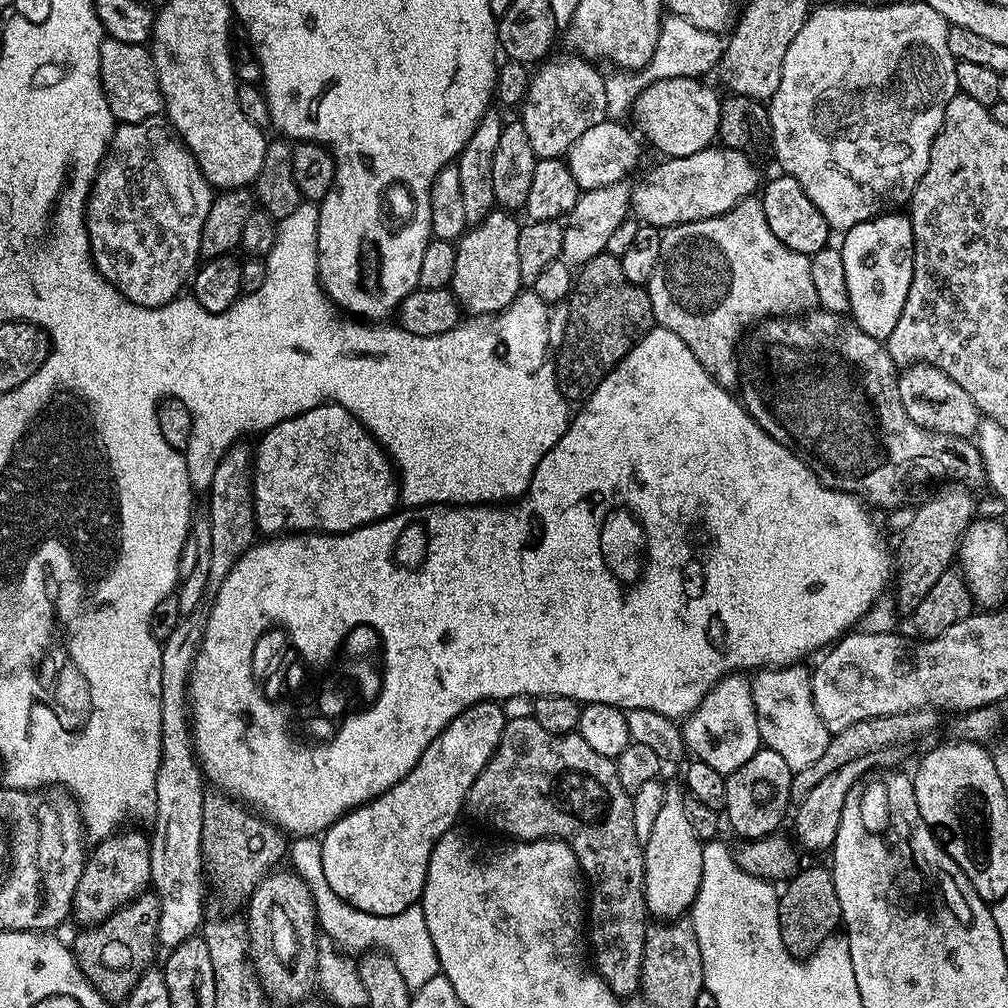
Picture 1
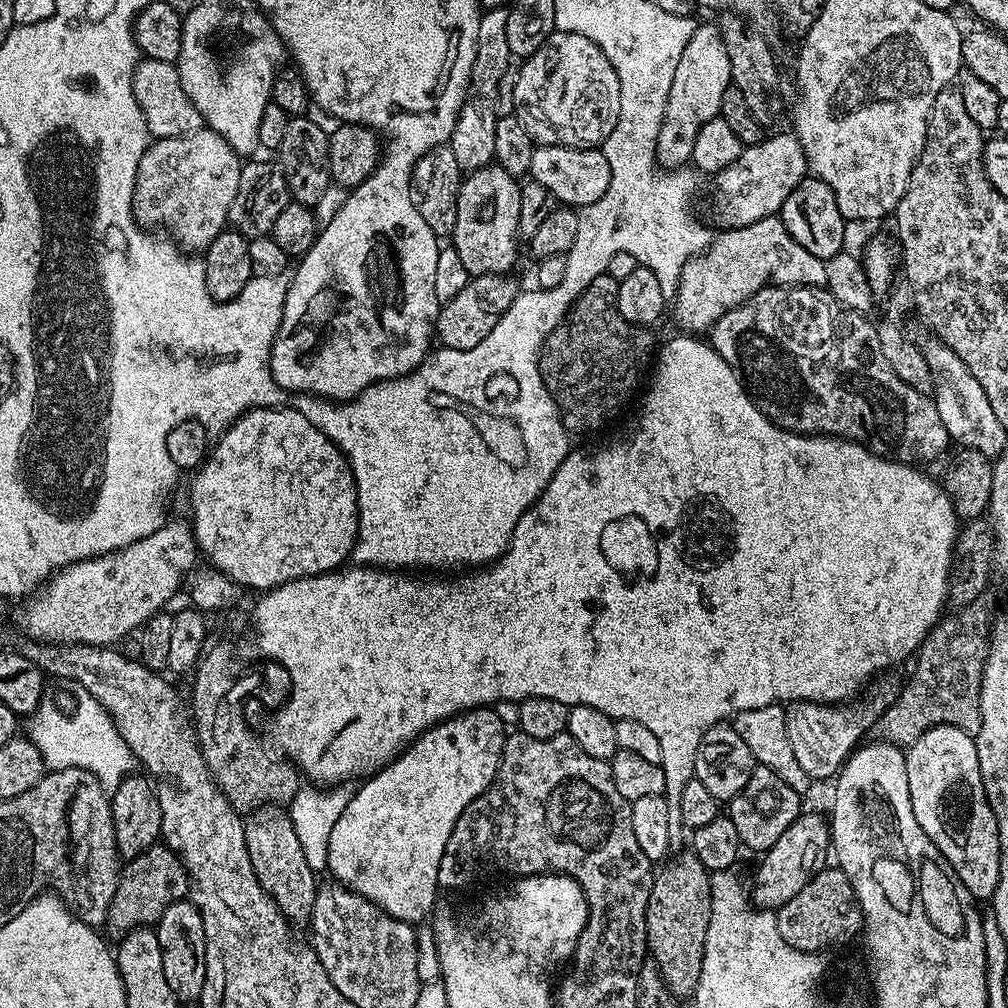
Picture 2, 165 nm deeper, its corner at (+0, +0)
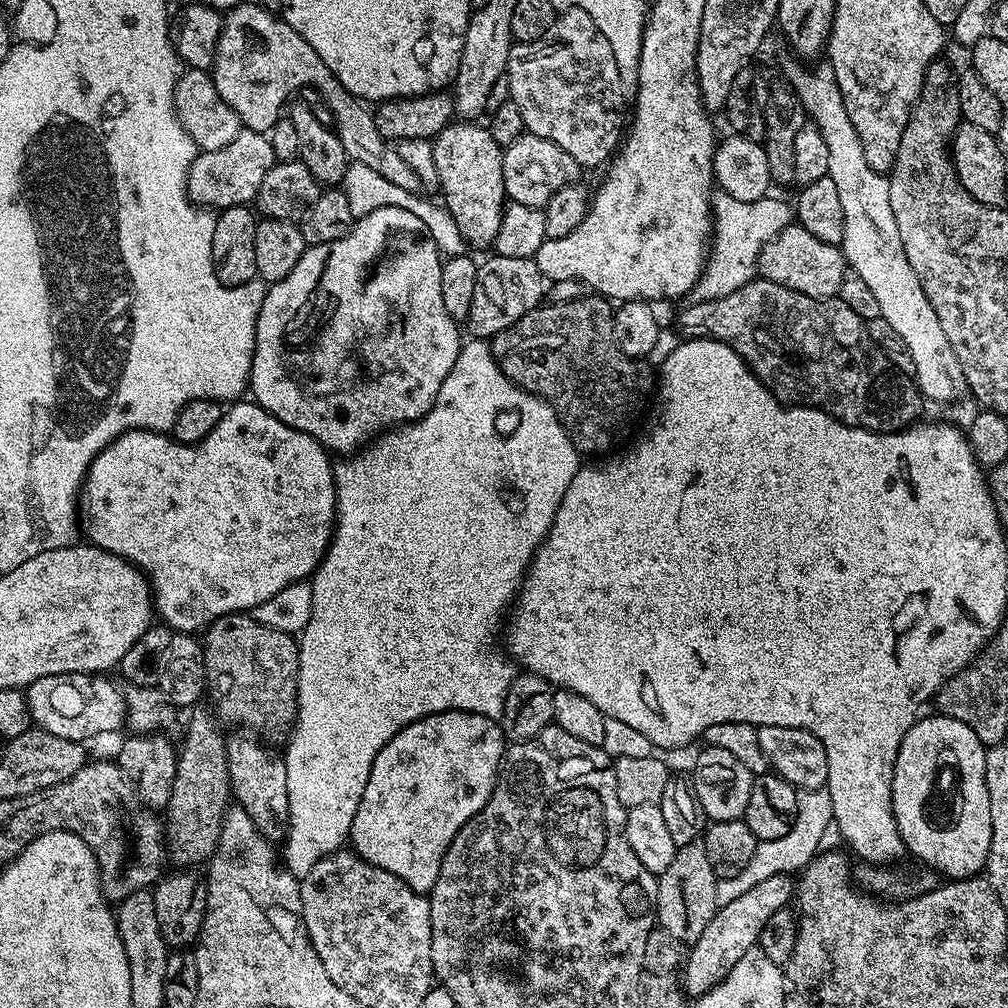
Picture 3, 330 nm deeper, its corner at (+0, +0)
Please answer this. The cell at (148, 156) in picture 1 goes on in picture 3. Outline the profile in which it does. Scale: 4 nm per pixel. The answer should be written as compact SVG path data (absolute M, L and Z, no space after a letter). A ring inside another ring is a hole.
M241 127L230 146L196 155L188 171L188 197L192 203L209 210L233 208L236 204L251 205L255 201L258 186L262 186L262 178L266 178L266 170L273 168L276 163L278 161L267 135Z

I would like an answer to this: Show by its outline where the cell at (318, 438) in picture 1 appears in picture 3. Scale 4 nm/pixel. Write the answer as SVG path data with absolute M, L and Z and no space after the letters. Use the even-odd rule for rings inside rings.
M236 402L225 411L224 416L197 444L180 444L171 435L162 432L147 432L144 428L133 428L124 432L119 438L107 444L92 460L84 473L82 485L82 512L88 515L88 525L83 525L82 532L87 543L110 554L118 554L136 565L148 578L152 589L152 603L157 617L173 633L203 633L208 625L218 618L229 616L232 612L247 613L260 603L266 602L286 589L291 584L307 581L324 555L328 553L328 545L332 542L332 530L336 523L336 473L328 449L323 448L310 434L302 434L290 426L286 426L278 418L274 418L255 402Z

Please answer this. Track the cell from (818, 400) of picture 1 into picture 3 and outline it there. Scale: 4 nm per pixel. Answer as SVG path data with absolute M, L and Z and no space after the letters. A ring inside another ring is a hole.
M754 278L749 284L744 284L738 290L734 290L734 294L719 296L717 300L698 300L689 303L689 305L689 308L681 310L680 317L676 320L677 326L684 328L685 333L683 332L683 335L688 338L717 340L718 342L731 346L731 348L748 364L748 369L750 369L772 392L772 395L785 406L811 406L814 408L821 408L823 412L830 413L834 419L840 420L843 424L849 424L855 428L865 428L871 432L901 432L904 428L912 427L913 424L921 419L920 404L922 405L922 397L919 388L916 386L915 379L913 379L911 375L899 372L897 368L892 365L888 355L872 341L872 335L868 332L866 321L858 314L854 314L854 310L850 310L850 306L846 306L846 302L842 302L839 298L815 300L806 294L798 294L798 290L790 290L784 284L776 284L772 280L763 278Z

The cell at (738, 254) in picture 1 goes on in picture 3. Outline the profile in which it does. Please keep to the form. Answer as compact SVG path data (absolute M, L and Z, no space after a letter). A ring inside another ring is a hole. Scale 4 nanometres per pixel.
M798 222L788 224L762 250L758 272L763 279L784 284L798 294L806 294L815 300L830 300L839 293L846 271L843 251L835 244L818 242L810 230Z

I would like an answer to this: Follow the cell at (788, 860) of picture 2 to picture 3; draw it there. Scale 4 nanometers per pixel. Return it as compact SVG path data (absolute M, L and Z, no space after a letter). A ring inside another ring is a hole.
M789 873L774 874L774 878L766 878L754 886L754 890L746 890L746 894L734 898L734 902L719 905L702 930L702 938L694 942L686 952L682 969L682 987L689 997L699 998L718 986L727 978L738 960L748 951L755 949L760 943L762 926L766 926L766 918L771 918L776 911L789 907L794 900L794 880Z

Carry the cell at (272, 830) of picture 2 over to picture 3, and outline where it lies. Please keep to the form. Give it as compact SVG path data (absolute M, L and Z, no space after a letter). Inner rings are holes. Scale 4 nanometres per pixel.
M229 735L226 740L228 749L228 773L232 783L231 795L235 803L250 814L254 826L270 842L283 841L288 830L288 791L286 790L286 766L283 755L275 752L267 743L259 744L251 740L251 735Z

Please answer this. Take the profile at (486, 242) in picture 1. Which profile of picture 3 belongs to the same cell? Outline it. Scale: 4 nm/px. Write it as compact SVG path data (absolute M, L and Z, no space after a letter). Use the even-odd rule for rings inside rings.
M453 122L432 140L434 166L438 170L438 188L444 191L443 207L458 222L465 245L491 249L496 242L498 226L506 197L502 178L504 148L480 122Z

